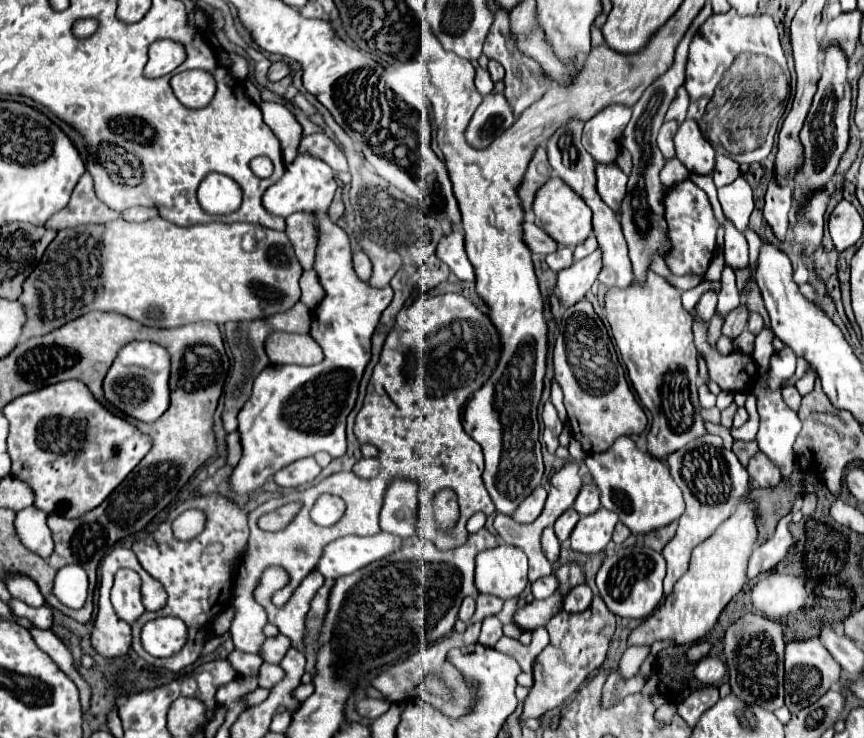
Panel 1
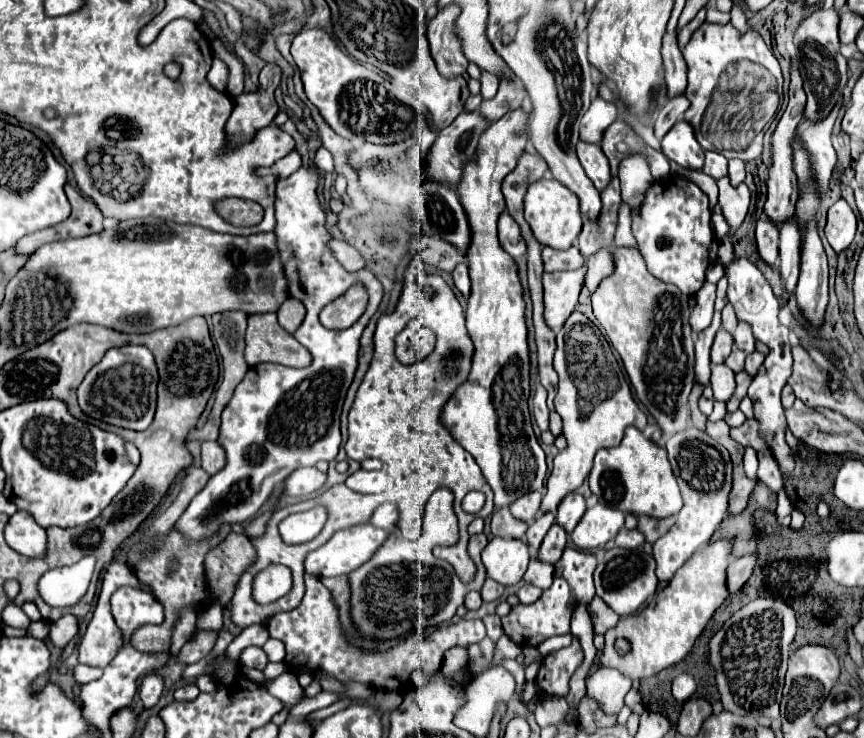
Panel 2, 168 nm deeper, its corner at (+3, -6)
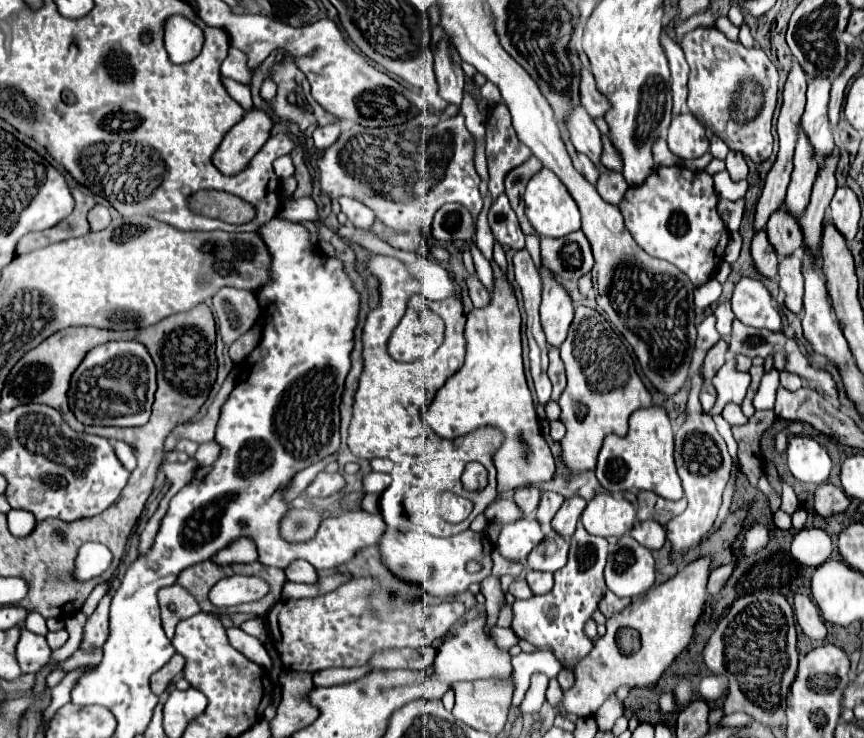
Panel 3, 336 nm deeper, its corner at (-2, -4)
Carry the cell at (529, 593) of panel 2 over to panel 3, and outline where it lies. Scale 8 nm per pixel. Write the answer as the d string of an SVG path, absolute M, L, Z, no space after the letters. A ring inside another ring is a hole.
M518 577L516 581L512 581L512 585L510 585L510 589L508 589L516 599L530 599L534 593L532 593L532 589L528 587L528 583L526 583L526 579L524 577Z

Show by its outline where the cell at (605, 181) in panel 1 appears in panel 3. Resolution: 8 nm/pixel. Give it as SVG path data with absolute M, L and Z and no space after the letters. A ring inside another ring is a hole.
M580 107L580 111L574 111L570 115L568 131L570 131L570 141L574 143L576 151L584 153L594 165L600 165L600 157L602 157L600 131L594 125L594 121L588 119L588 113L584 111L584 107Z

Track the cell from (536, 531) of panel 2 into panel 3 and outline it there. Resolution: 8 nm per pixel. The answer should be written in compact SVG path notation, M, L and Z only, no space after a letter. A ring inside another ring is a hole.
M544 491L542 493L542 499L540 499L540 505L536 509L536 521L542 525L544 531L548 531L556 511L560 509L564 497L560 493L552 493L552 491Z

